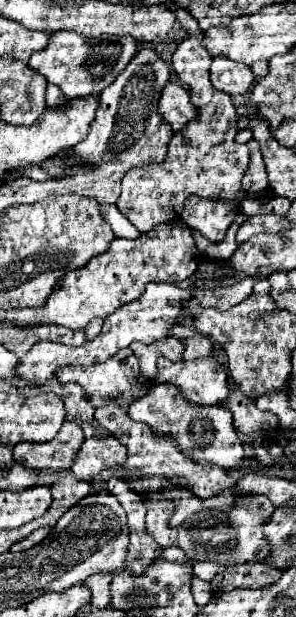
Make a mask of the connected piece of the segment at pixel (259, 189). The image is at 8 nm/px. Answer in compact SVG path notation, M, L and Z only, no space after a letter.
M252 138L246 142L246 146L250 148L250 164L242 178L242 190L248 196L258 196L268 188L268 176L266 176L262 154L260 154L260 144Z

